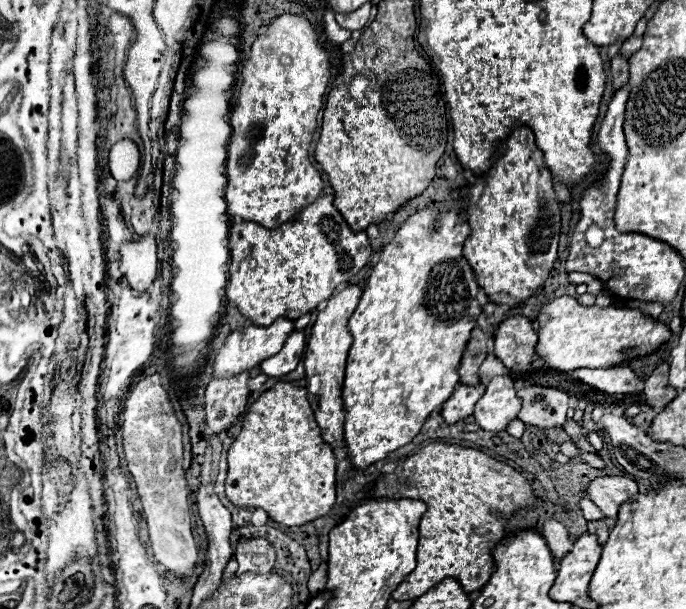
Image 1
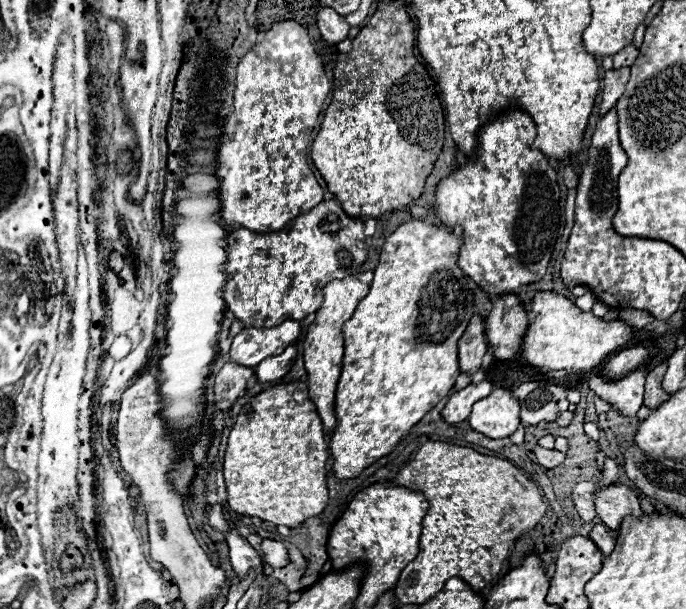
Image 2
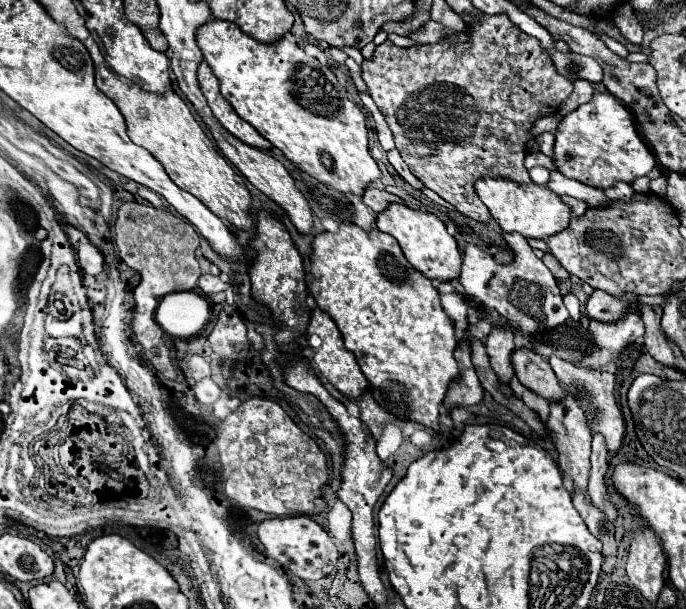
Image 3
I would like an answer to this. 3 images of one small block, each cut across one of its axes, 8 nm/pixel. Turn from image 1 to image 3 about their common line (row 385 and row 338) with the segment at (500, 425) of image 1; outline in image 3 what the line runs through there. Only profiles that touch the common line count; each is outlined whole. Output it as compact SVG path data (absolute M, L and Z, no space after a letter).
M494 328L486 340L490 364L500 380L500 384L510 384L510 378L514 376L514 368L510 364L510 356L512 356L514 348L516 348L514 334L510 330Z

